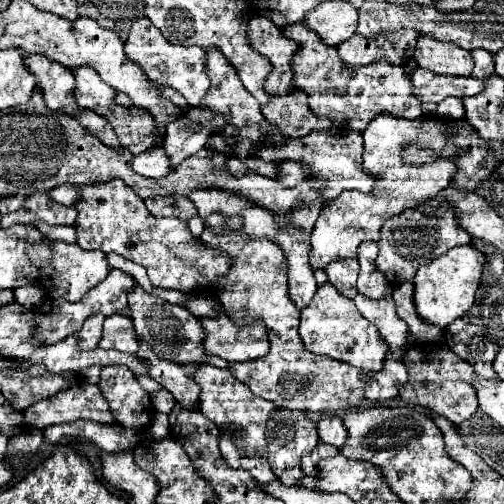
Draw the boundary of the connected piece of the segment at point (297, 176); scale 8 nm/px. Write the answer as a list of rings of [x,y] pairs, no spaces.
[[[285,161],[277,167],[277,181],[281,187],[295,187],[305,177],[307,177],[307,169],[303,169],[295,161]]]

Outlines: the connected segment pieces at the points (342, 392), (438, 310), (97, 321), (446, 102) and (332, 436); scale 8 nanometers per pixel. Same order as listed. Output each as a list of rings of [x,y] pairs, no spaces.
[[[205,229],[201,235],[203,245],[209,245],[217,253],[227,253],[231,257],[231,267],[227,275],[221,275],[215,279],[217,297],[227,311],[227,315],[243,325],[251,323],[255,319],[265,321],[271,351],[263,359],[255,359],[249,363],[231,363],[229,371],[235,375],[241,383],[245,383],[253,395],[263,397],[279,407],[287,409],[303,409],[303,411],[315,411],[321,415],[335,413],[337,409],[349,409],[349,407],[365,407],[367,401],[387,401],[397,397],[399,389],[407,381],[407,369],[399,361],[403,359],[403,345],[407,341],[407,325],[395,317],[395,303],[391,297],[383,299],[367,299],[363,295],[355,297],[355,305],[359,313],[379,327],[381,337],[389,343],[391,353],[387,355],[387,363],[383,371],[363,371],[355,369],[351,365],[343,365],[343,361],[331,361],[329,357],[319,357],[305,349],[301,337],[299,337],[299,309],[291,303],[287,293],[287,269],[285,269],[285,257],[277,245],[273,245],[267,239],[249,239],[243,241],[239,233],[229,235],[215,235],[211,229]]]
[[[471,245],[449,249],[429,265],[423,265],[413,279],[415,285],[413,301],[415,301],[417,315],[425,323],[435,327],[447,327],[455,319],[463,317],[475,303],[475,291],[481,281],[483,265],[485,265],[485,255]]]
[[[91,315],[81,331],[77,333],[79,337],[79,347],[81,349],[95,349],[99,339],[101,339],[101,329],[103,329],[103,321],[105,321],[105,315]]]
[[[447,97],[437,105],[437,115],[445,117],[445,119],[463,119],[465,117],[465,107],[461,103],[461,99],[457,97]]]
[[[321,417],[321,421],[317,423],[317,433],[323,443],[329,443],[337,449],[343,447],[343,441],[347,439],[345,425],[339,417]]]

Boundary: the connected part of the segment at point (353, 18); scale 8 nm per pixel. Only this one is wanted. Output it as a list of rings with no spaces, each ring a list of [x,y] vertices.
[[[323,1],[303,17],[303,25],[315,31],[329,47],[337,47],[357,29],[357,9],[345,1]]]

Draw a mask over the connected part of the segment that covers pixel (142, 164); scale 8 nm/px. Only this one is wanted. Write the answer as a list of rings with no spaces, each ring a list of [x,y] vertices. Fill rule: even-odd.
[[[153,147],[147,153],[139,155],[133,159],[133,169],[135,173],[143,175],[143,177],[153,177],[153,179],[161,179],[167,177],[167,173],[173,171],[169,157],[165,155],[163,147]]]

